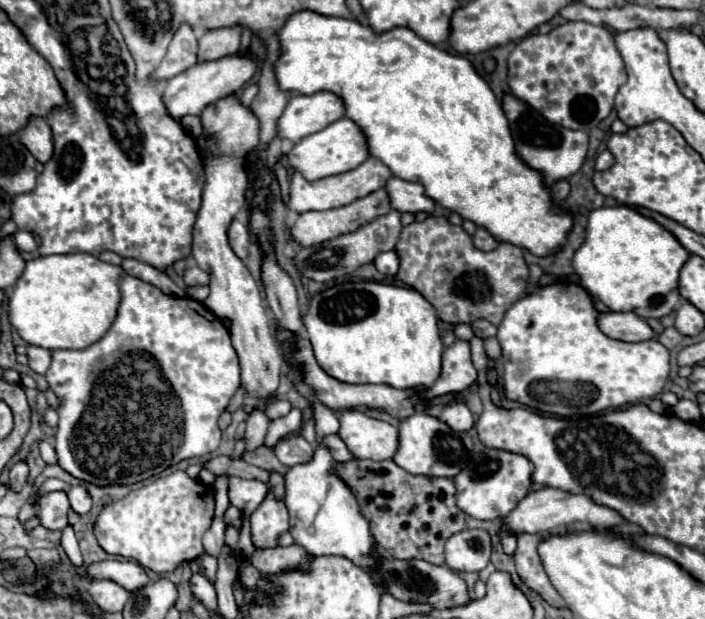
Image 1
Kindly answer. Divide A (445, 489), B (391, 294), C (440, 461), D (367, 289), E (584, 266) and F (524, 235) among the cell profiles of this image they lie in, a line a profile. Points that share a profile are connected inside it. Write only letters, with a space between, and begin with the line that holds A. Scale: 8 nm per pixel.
A
B D
C
E
F

